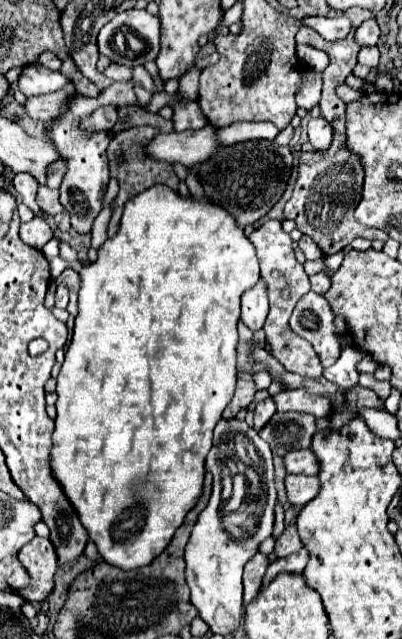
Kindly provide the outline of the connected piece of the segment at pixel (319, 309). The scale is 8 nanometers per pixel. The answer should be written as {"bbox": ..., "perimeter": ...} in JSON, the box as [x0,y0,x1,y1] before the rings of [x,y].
{"bbox":[291,291,341,367],"perimeter":[[[315,291],[305,293],[291,315],[291,329],[313,345],[323,367],[333,365],[341,353],[339,339],[335,339],[333,319],[327,299]]]}

